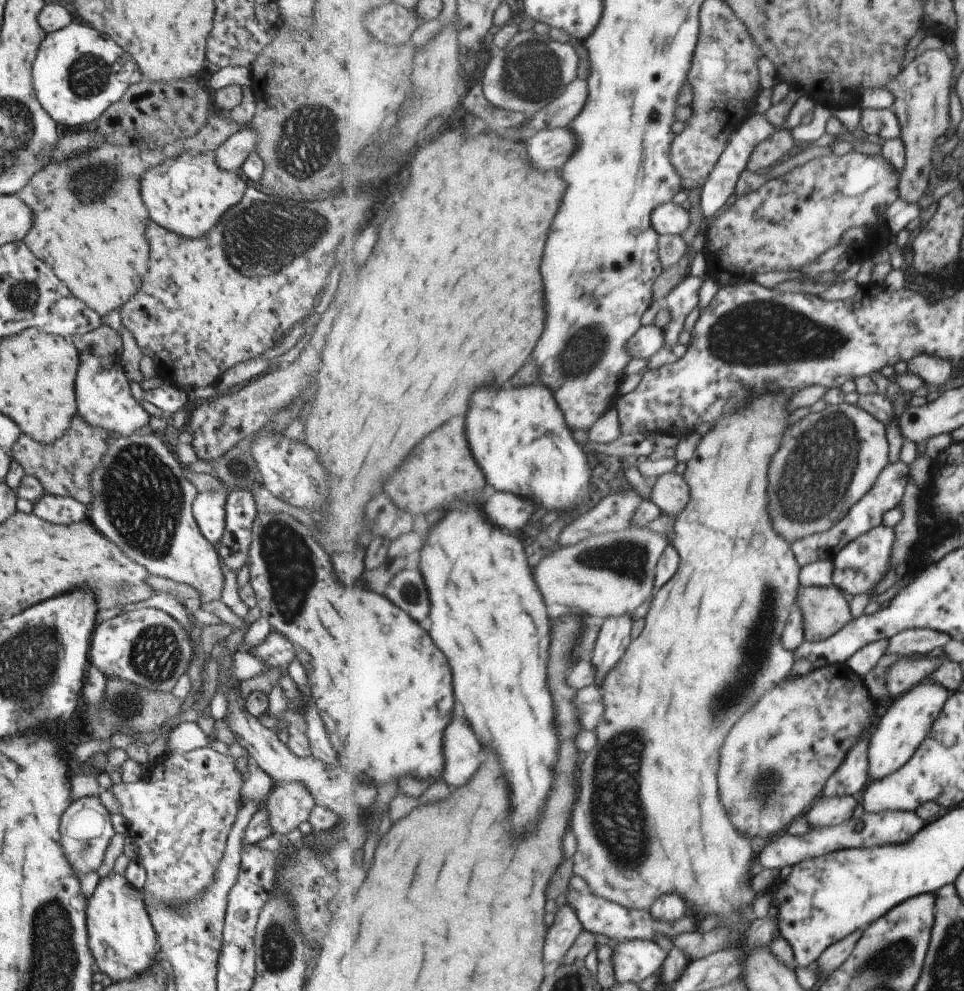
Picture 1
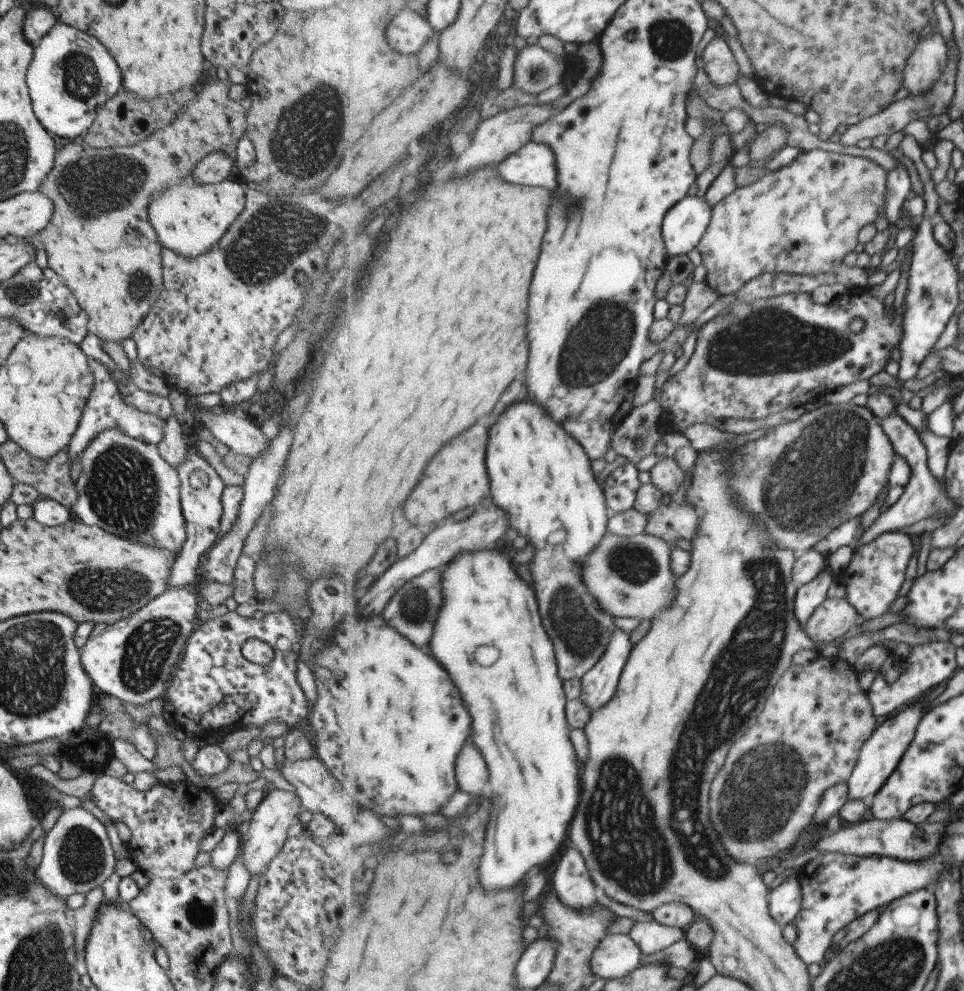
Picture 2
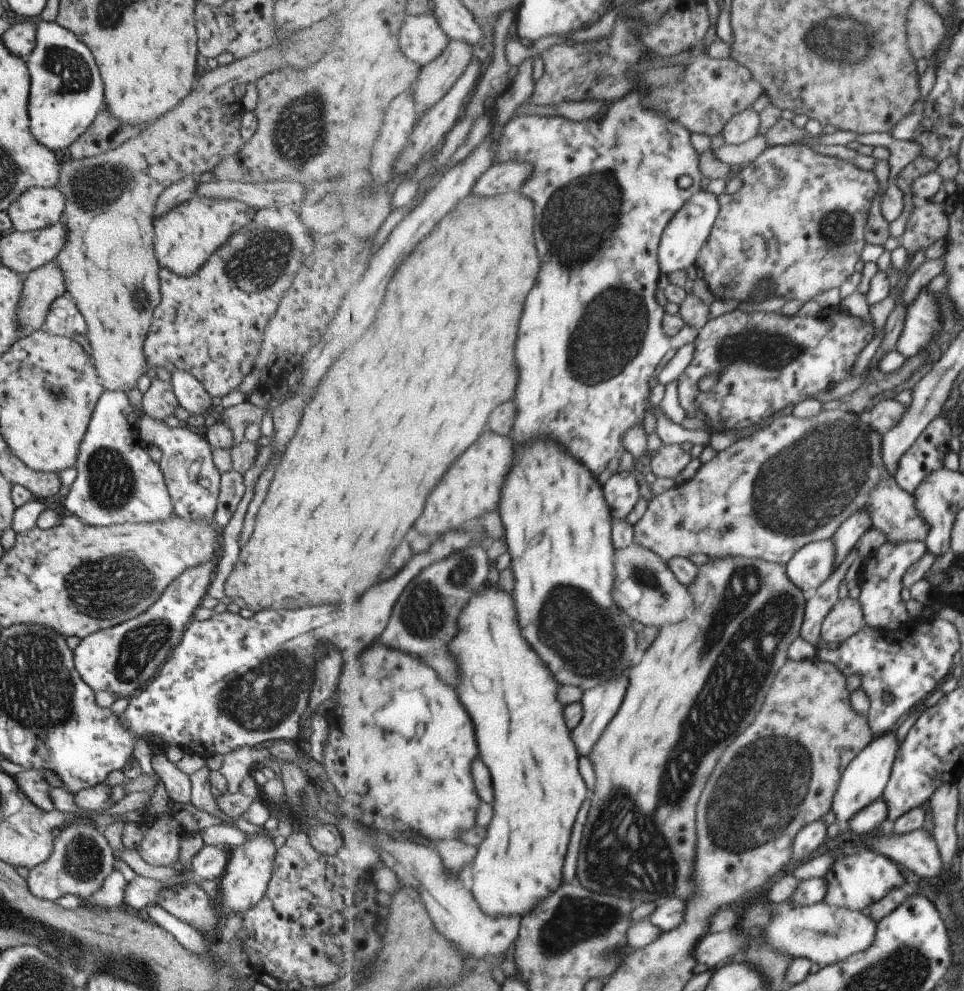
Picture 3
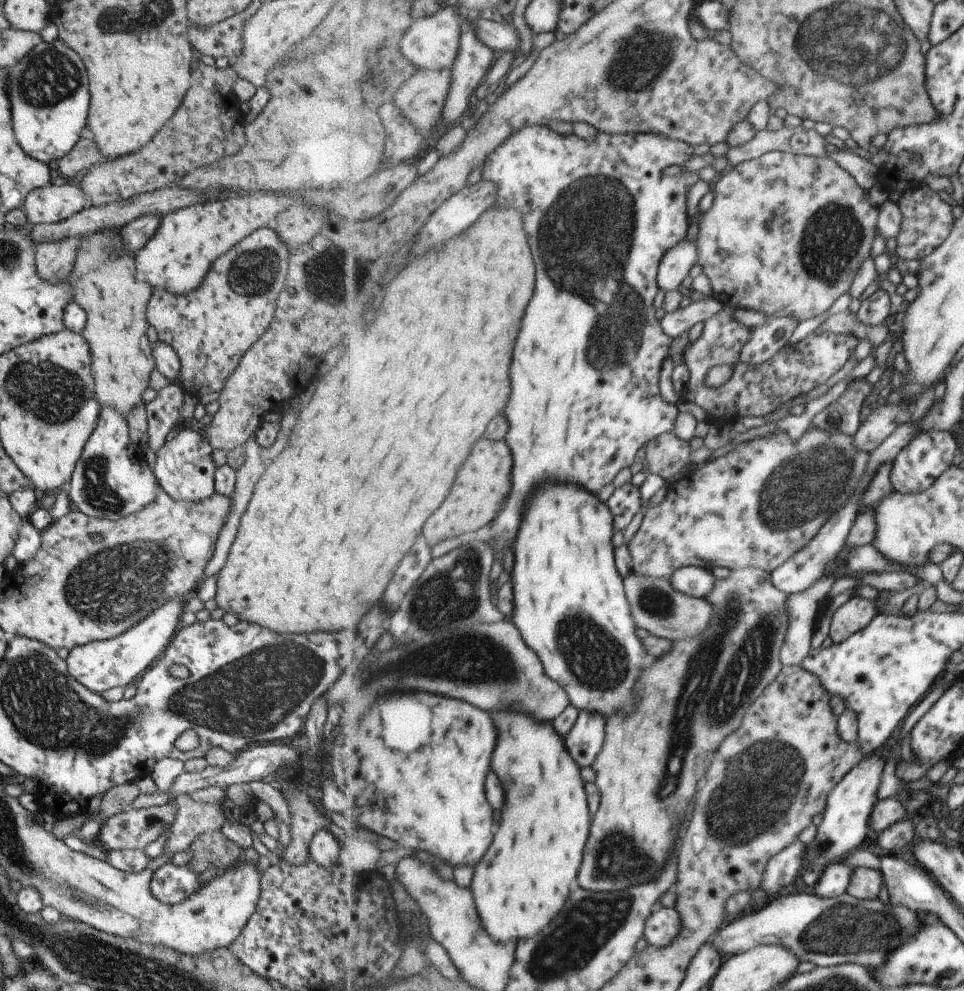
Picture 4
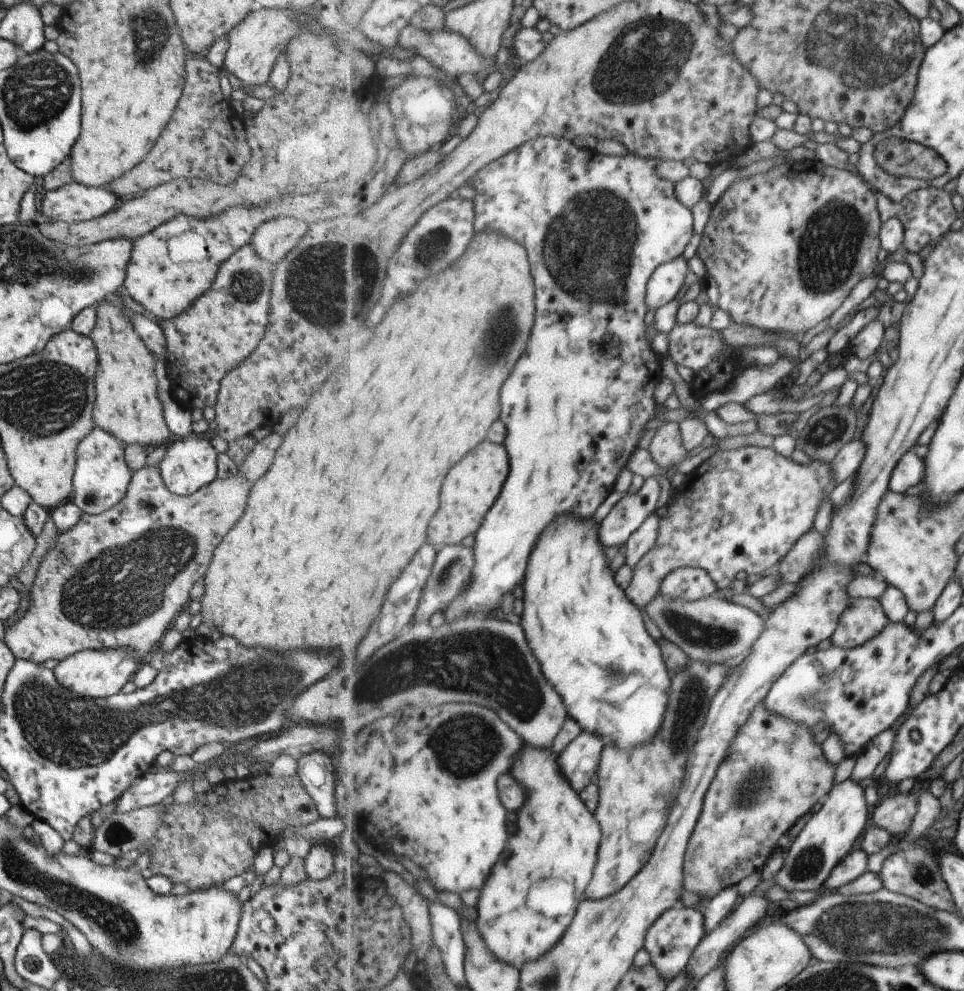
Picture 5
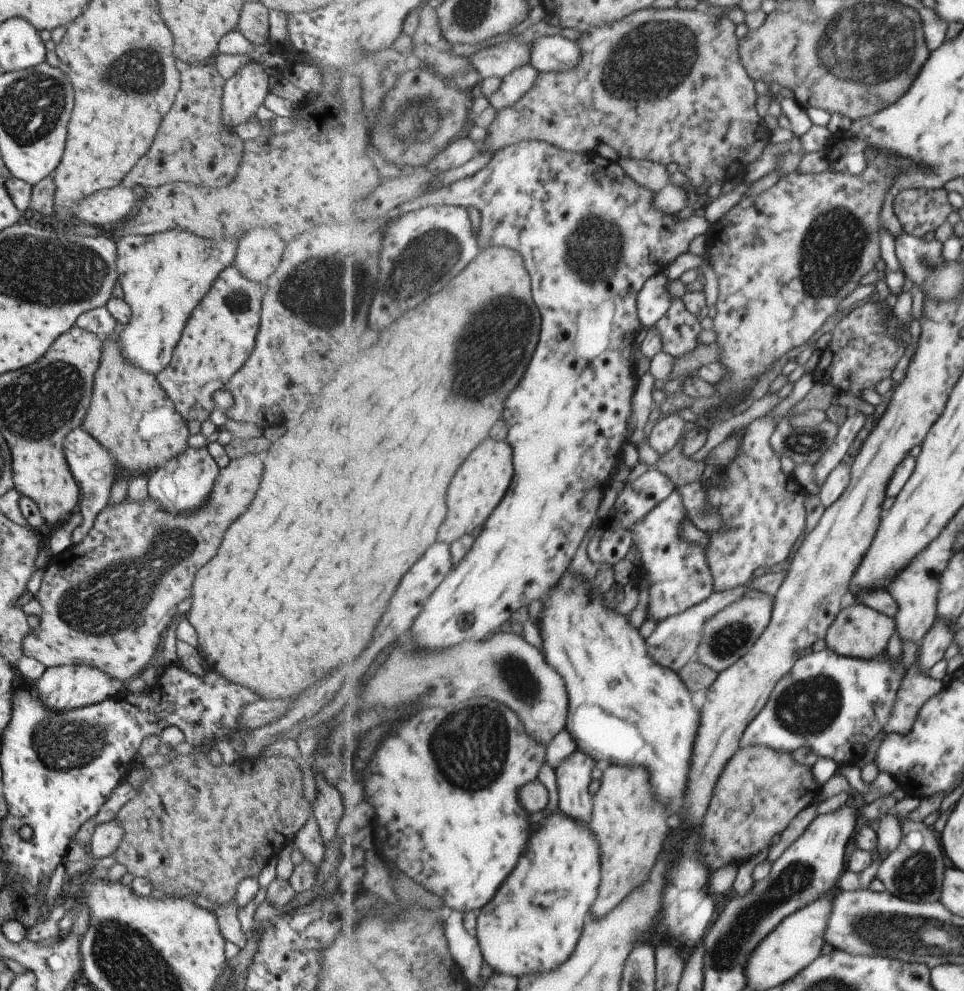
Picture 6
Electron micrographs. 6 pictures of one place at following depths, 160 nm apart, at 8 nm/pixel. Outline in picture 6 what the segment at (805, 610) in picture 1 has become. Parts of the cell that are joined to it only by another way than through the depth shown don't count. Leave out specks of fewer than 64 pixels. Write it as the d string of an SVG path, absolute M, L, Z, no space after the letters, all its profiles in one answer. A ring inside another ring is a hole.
M853 604L845 608L845 612L837 616L836 623L832 626L833 628L829 628L828 631L829 636L825 639L827 648L841 656L861 658L861 660L875 660L877 656L885 656L897 631L895 619L865 604Z

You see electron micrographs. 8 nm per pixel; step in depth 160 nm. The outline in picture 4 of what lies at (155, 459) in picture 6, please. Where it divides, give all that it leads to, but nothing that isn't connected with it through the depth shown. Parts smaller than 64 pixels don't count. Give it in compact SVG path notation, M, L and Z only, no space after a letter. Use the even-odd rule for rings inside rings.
M101 229L83 237L76 250L68 280L72 284L72 301L86 314L86 321L80 335L90 348L93 398L99 409L111 408L113 412L126 417L133 408L144 404L141 392L147 387L149 374L154 367L154 358L145 335L148 326L146 306L152 293L152 286L140 280L136 274L135 254L124 251L123 244L117 230Z

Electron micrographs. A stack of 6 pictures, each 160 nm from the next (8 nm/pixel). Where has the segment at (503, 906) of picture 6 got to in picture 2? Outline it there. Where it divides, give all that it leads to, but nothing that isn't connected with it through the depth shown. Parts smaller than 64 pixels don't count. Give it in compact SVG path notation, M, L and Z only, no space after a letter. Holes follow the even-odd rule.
M465 552L465 556L457 556L453 564L447 564L443 576L445 602L435 622L431 652L449 668L457 688L461 688L465 704L473 712L473 742L485 754L491 770L493 820L487 832L481 880L489 890L511 888L559 854L581 800L581 770L565 716L567 698L557 672L553 642L541 622L535 592L503 552ZM485 646L497 646L501 650L499 660L491 666L483 666L477 660L477 650Z

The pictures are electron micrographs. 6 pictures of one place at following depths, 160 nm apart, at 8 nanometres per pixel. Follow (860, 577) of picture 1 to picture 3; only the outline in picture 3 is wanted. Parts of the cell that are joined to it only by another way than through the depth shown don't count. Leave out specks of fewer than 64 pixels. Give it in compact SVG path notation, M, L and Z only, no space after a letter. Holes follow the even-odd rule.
M908 540L899 542L899 544L887 542L867 562L867 568L860 579L859 585L862 591L858 600L864 605L865 620L867 620L868 626L884 630L897 630L912 621L907 604L901 598L903 592L900 592L900 589L903 588L903 576L907 574L907 570L911 569L912 564L923 560L923 556L927 552L928 547L925 540Z

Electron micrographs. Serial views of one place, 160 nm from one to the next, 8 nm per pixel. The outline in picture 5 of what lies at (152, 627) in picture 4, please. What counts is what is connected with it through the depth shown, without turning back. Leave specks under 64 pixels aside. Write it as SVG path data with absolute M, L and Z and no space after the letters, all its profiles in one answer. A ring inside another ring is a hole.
M109 648L109 650L85 650L77 652L57 663L57 666L51 670L57 686L65 688L67 692L71 692L73 696L79 698L89 698L89 700L97 700L97 698L107 698L118 694L122 686L132 680L136 671L141 668L147 658L135 660L131 656L131 652L125 652L125 648Z

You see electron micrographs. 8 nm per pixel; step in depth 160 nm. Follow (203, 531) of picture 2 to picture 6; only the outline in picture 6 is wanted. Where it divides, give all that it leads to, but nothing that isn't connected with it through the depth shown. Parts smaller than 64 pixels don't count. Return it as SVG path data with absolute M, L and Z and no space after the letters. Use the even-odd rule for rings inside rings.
M187 447L177 458L167 460L165 466L156 468L147 475L147 496L149 500L153 500L153 504L159 504L159 508L169 512L169 516L183 516L185 512L187 514L197 512L209 500L219 470L205 447L199 449Z

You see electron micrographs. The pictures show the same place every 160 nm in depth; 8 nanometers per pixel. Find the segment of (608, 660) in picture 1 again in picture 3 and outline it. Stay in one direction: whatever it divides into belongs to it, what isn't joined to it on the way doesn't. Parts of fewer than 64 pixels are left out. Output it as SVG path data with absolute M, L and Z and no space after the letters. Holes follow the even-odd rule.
M621 674L619 678L598 682L594 688L583 694L583 720L573 732L573 740L581 754L591 754L595 742L605 734L607 724L613 720L625 698L627 684L629 676Z

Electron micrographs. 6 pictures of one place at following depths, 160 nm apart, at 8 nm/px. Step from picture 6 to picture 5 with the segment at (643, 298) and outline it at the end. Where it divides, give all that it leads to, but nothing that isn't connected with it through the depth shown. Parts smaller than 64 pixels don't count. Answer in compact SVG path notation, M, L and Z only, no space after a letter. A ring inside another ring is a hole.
M683 256L657 268L649 280L647 298L645 298L649 310L656 313L659 308L673 302L679 290L685 286L685 278L689 272L689 262Z

